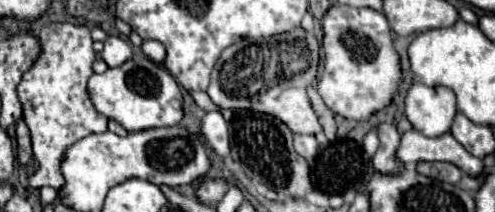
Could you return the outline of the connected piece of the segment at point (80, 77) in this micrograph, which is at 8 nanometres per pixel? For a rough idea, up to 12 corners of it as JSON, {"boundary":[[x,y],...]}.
{"boundary":[[90,29],[38,31],[16,89],[38,163],[28,183],[62,191],[66,147],[104,133],[86,89]]}

